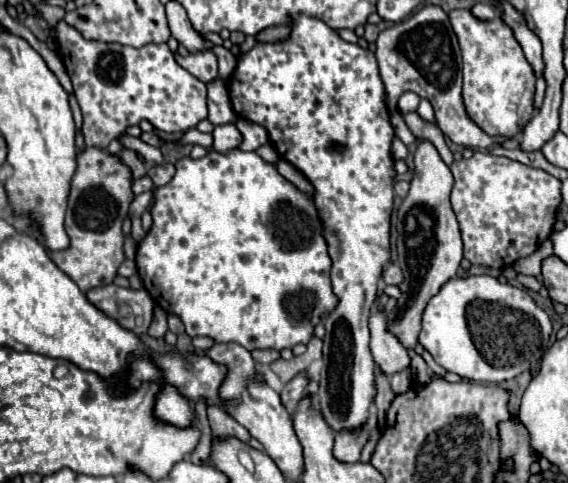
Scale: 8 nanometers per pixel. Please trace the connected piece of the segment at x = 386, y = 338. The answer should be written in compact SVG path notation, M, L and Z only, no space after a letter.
M377 311L369 319L369 329L373 335L373 359L385 375L395 375L411 365L407 349L387 331L385 311Z

